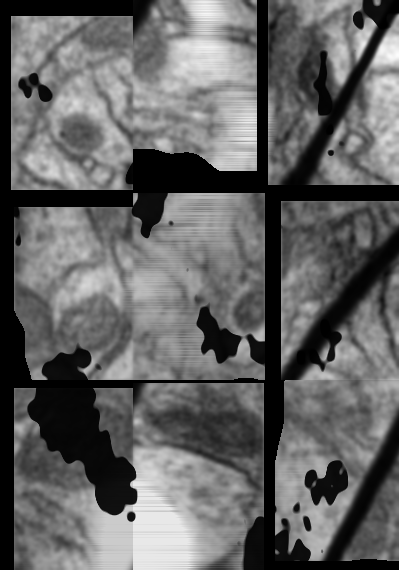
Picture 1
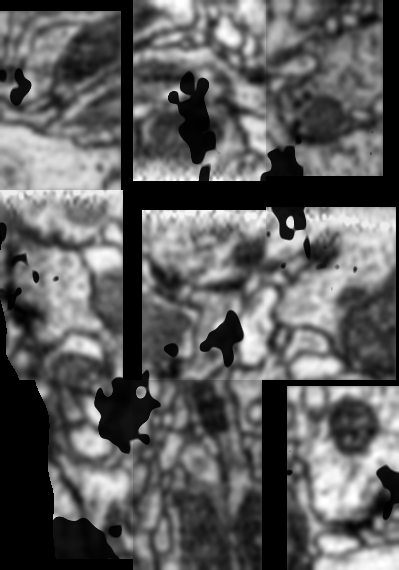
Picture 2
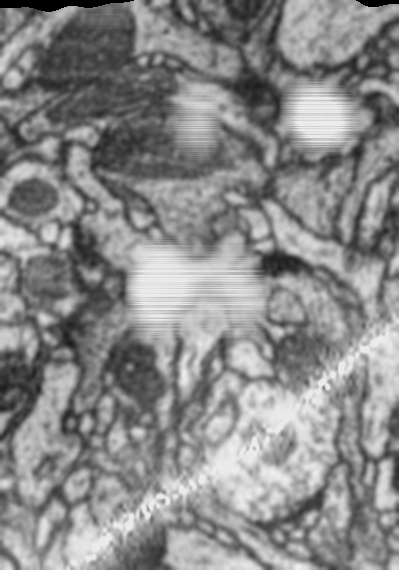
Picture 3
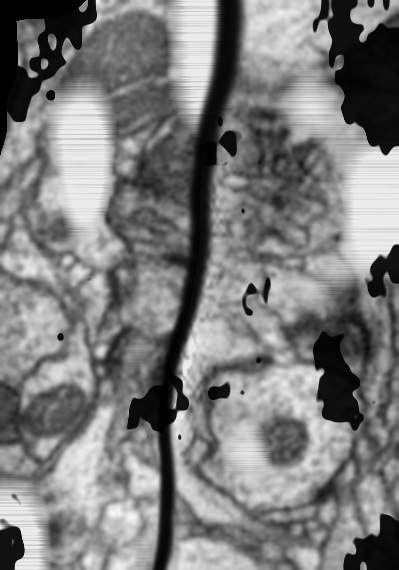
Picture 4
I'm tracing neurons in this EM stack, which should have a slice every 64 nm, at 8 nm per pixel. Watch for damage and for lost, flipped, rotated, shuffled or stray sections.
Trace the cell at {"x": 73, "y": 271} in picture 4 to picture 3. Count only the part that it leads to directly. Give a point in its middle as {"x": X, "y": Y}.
{"x": 48, "y": 233}

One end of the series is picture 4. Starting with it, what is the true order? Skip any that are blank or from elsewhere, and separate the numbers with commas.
4, 1, 3, 2

